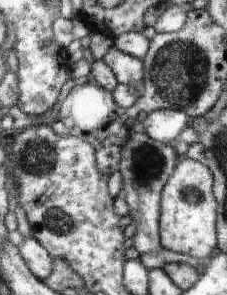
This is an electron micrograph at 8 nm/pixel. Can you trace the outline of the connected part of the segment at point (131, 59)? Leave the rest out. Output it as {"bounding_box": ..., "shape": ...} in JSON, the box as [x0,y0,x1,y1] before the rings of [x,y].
{"bounding_box":[103,45,145,86],"shape":[[[115,45],[109,49],[103,60],[116,71],[121,84],[131,86],[142,84],[145,75],[143,60],[136,59],[133,55],[126,55]]]}

